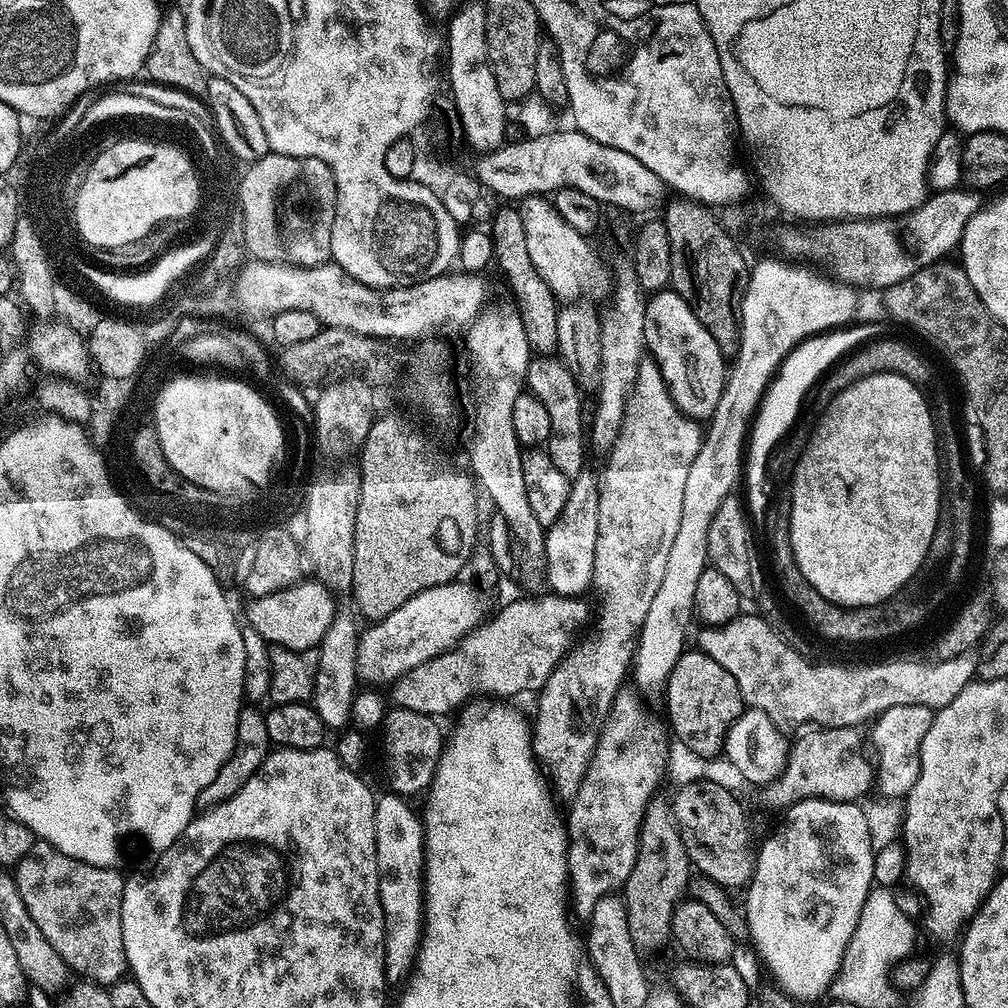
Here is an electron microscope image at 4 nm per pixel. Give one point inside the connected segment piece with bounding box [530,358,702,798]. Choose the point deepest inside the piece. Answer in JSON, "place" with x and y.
{"place":[640,504]}

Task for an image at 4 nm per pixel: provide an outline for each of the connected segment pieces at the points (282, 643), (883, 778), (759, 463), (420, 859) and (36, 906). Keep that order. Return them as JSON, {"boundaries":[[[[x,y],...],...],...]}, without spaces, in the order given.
{"boundaries":[[[[315,578],[301,579],[289,588],[248,601],[247,627],[258,630],[258,634],[262,634],[269,645],[295,652],[319,645],[320,639],[326,634],[326,626],[330,626],[336,613],[337,605],[329,590]]],[[[917,704],[906,706],[890,706],[890,710],[881,712],[871,725],[870,744],[876,747],[874,755],[874,784],[881,797],[907,797],[908,792],[918,782],[920,769],[920,751],[922,738],[926,738],[926,730],[930,730],[933,709]]],[[[856,324],[841,326],[835,330],[822,332],[818,336],[811,336],[803,340],[794,348],[788,357],[780,364],[771,384],[760,401],[760,407],[750,428],[750,439],[746,444],[746,480],[748,476],[749,498],[757,498],[757,490],[764,482],[764,471],[768,468],[768,455],[772,447],[788,432],[788,427],[796,420],[800,412],[800,403],[804,395],[813,391],[814,385],[835,365],[853,350],[865,345],[869,340],[877,339],[881,335],[876,324]]],[[[403,795],[376,796],[374,838],[378,858],[378,894],[384,915],[384,974],[389,981],[403,981],[412,970],[424,923],[424,826],[421,817],[407,804]]],[[[36,842],[14,867],[18,894],[46,934],[46,942],[62,954],[69,969],[85,981],[113,986],[128,972],[126,946],[122,942],[122,894],[125,877],[115,868],[99,868],[70,858],[54,846]]]]}

